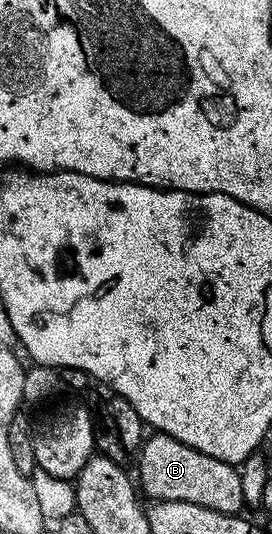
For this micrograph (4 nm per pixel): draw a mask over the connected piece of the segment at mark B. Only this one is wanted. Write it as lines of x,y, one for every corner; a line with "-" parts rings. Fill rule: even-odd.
165,432
149,435
139,449
138,455
138,484
143,495
149,496
149,501
194,502
198,506
206,506
219,512
236,514
241,511
240,507
244,504
244,480
236,473
239,471
233,465
218,458
210,458
210,454
202,454
170,438

